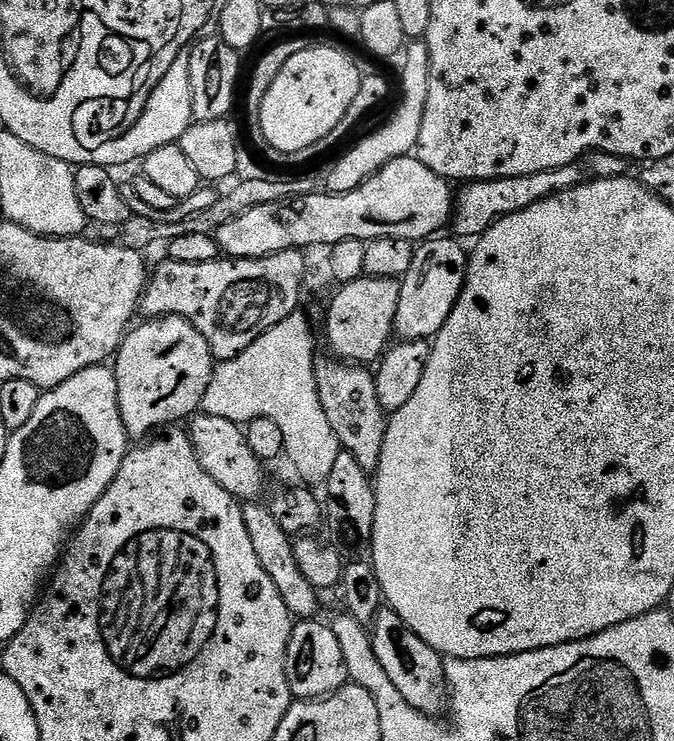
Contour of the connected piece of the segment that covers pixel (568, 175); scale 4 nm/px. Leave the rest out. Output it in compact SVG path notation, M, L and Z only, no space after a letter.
M588 152L575 160L573 164L558 166L554 170L538 170L538 174L522 174L514 178L498 178L497 180L474 180L459 189L454 200L454 215L450 221L450 228L457 237L483 236L490 226L494 226L502 218L510 214L518 214L518 210L526 210L526 206L534 206L534 202L542 202L554 194L562 194L562 190L570 190L579 184L586 184L597 178L605 180L611 176L629 175L629 161L622 156L615 156L609 152Z

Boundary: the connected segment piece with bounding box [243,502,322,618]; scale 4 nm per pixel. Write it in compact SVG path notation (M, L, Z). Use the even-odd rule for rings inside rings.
M248 502L243 505L246 534L250 534L250 542L254 542L254 554L258 554L258 562L262 562L262 570L270 574L270 582L278 586L278 594L282 594L282 602L286 602L286 610L293 618L312 618L320 608L321 593L306 580L294 556L293 537L278 526L274 514L270 514L267 503Z

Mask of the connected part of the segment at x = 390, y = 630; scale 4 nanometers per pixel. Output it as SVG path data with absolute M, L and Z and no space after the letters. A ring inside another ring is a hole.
M387 606L381 608L376 621L370 626L370 635L374 658L378 658L382 670L386 670L386 678L394 682L394 690L398 690L398 694L402 694L402 698L414 706L414 710L429 718L443 717L443 712L445 715L450 708L445 657L435 652L422 638L418 638L418 634L414 634L414 630L402 622L400 615Z

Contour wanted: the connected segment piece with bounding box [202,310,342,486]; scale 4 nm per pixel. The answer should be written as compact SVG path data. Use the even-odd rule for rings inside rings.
M303 311L291 312L278 326L266 330L242 354L229 360L221 360L213 367L210 386L206 386L206 394L202 405L203 415L214 418L226 418L230 422L243 425L250 420L270 418L282 430L286 460L296 467L298 475L304 479L308 486L327 485L330 470L334 470L334 461L342 451L334 429L330 426L329 419L322 408L319 398L318 385L315 381L315 364L318 356L316 340L312 337L312 324L303 316Z

